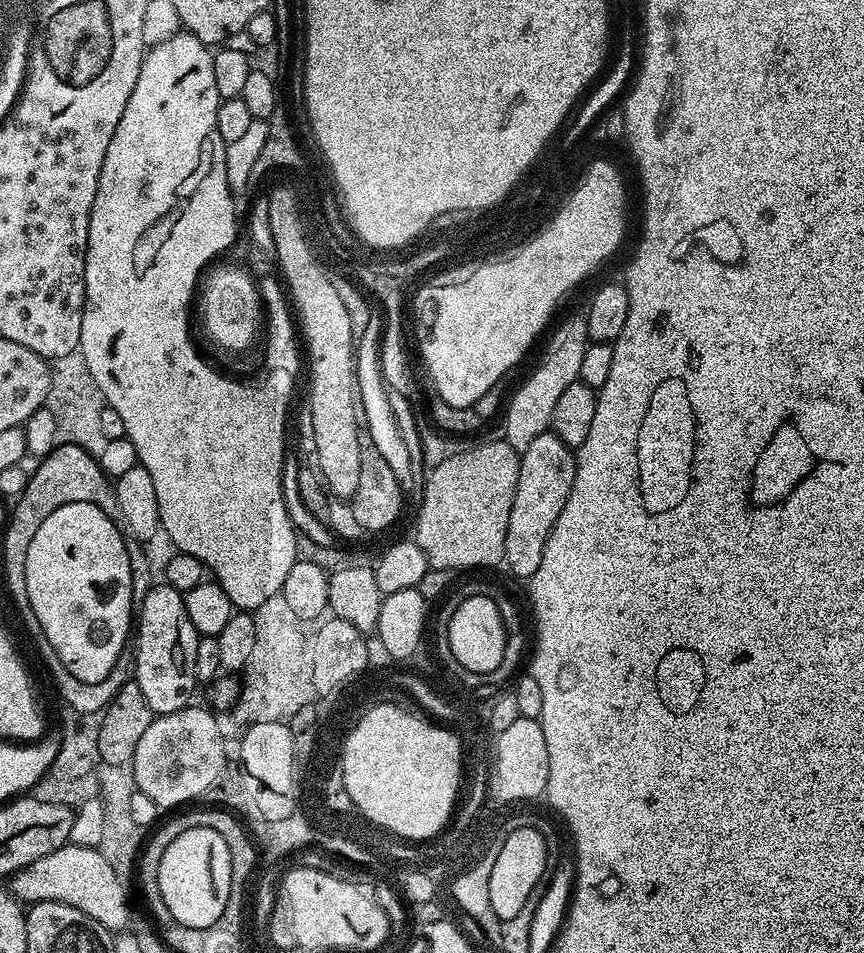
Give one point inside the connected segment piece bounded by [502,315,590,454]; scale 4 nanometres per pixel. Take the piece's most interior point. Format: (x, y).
(530, 412)

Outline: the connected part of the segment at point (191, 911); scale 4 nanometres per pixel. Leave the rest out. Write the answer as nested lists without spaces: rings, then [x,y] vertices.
[[[213,832],[206,834],[190,834],[181,837],[180,841],[173,845],[170,854],[164,859],[164,868],[158,869],[158,890],[170,910],[173,921],[184,927],[210,927],[222,912],[226,910],[227,899],[230,898],[231,888],[231,866],[232,849],[228,848],[220,841],[220,836],[215,836]]]

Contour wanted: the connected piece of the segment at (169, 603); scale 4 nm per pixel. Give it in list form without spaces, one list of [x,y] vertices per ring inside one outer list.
[[[156,582],[156,585],[144,596],[144,601],[138,604],[138,623],[134,628],[134,679],[142,690],[142,698],[150,706],[156,716],[174,714],[174,710],[189,707],[192,691],[198,688],[194,674],[194,654],[198,654],[200,633],[194,630],[194,622],[190,622],[190,614],[186,614],[184,593],[174,590],[169,584]]]

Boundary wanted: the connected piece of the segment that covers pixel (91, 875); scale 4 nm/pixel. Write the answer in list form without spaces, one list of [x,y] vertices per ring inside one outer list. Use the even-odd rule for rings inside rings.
[[[71,842],[63,844],[58,850],[20,869],[11,877],[10,883],[16,899],[29,905],[62,902],[66,906],[74,906],[74,910],[82,910],[82,914],[94,918],[109,930],[124,930],[129,927],[125,881],[120,880],[97,847],[87,848]]]

